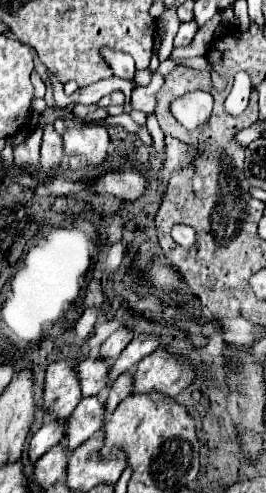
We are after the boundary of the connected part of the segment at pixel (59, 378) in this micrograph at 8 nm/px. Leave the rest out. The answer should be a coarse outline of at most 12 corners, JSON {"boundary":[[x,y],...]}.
{"boundary":[[76,362],[48,366],[44,410],[66,420],[78,406]]}

